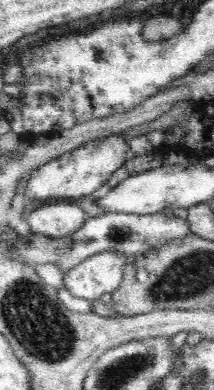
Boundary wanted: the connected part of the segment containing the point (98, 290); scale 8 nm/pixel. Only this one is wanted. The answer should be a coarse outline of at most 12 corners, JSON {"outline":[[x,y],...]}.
{"outline":[[89,256],[64,275],[72,296],[90,303],[120,286],[126,256]]}

